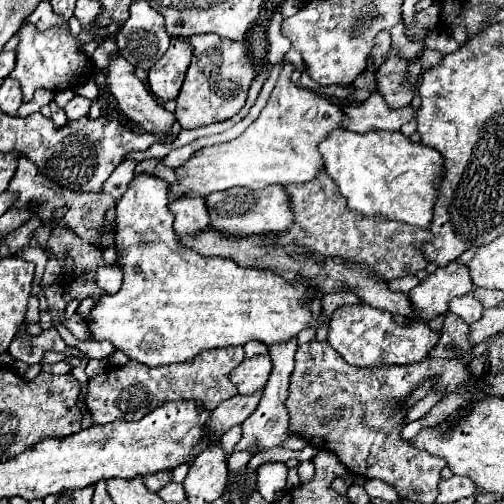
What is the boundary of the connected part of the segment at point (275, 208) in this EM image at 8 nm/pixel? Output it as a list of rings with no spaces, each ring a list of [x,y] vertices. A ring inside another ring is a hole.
[[[269,184],[263,190],[229,188],[225,192],[215,192],[205,198],[207,212],[211,216],[211,228],[225,232],[225,236],[255,236],[287,230],[293,224],[293,212],[283,186]]]

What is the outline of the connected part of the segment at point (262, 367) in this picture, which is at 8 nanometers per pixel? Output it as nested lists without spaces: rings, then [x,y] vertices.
[[[269,354],[245,358],[229,376],[237,386],[239,394],[253,394],[259,388],[265,388],[271,372]]]

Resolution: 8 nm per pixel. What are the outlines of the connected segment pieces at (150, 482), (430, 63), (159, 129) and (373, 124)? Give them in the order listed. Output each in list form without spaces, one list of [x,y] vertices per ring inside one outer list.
[[[157,472],[157,474],[151,474],[151,476],[145,476],[143,478],[145,486],[153,492],[159,492],[165,484],[171,482],[171,472]]]
[[[423,50],[423,54],[421,54],[421,68],[423,68],[423,70],[433,68],[435,64],[441,62],[443,56],[445,56],[445,54],[439,52],[439,50]]]
[[[119,52],[111,54],[109,58],[109,64],[105,68],[105,78],[107,78],[107,88],[109,92],[113,94],[119,110],[123,114],[127,114],[131,120],[139,122],[147,132],[155,134],[155,136],[161,136],[163,132],[167,132],[175,120],[175,114],[163,110],[163,106],[149,94],[149,90],[143,86],[143,82],[135,76],[135,66],[129,64]]]
[[[371,94],[365,102],[357,106],[345,106],[343,112],[345,112],[343,128],[353,132],[369,132],[373,128],[395,132],[415,116],[415,110],[409,106],[401,110],[391,110],[379,94]]]

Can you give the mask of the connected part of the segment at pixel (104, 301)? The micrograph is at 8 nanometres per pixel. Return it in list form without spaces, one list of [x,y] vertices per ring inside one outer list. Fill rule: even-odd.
[[[149,174],[137,176],[117,202],[115,248],[117,264],[123,268],[123,286],[117,294],[101,296],[95,302],[87,318],[91,340],[109,340],[115,350],[123,352],[127,358],[147,366],[161,366],[191,360],[203,350],[243,346],[249,340],[259,340],[267,346],[285,342],[309,326],[311,306],[301,306],[305,292],[313,290],[309,284],[301,280],[289,284],[271,270],[243,268],[233,260],[205,258],[191,248],[183,248],[173,230],[173,220],[175,216],[169,212],[167,182]]]

